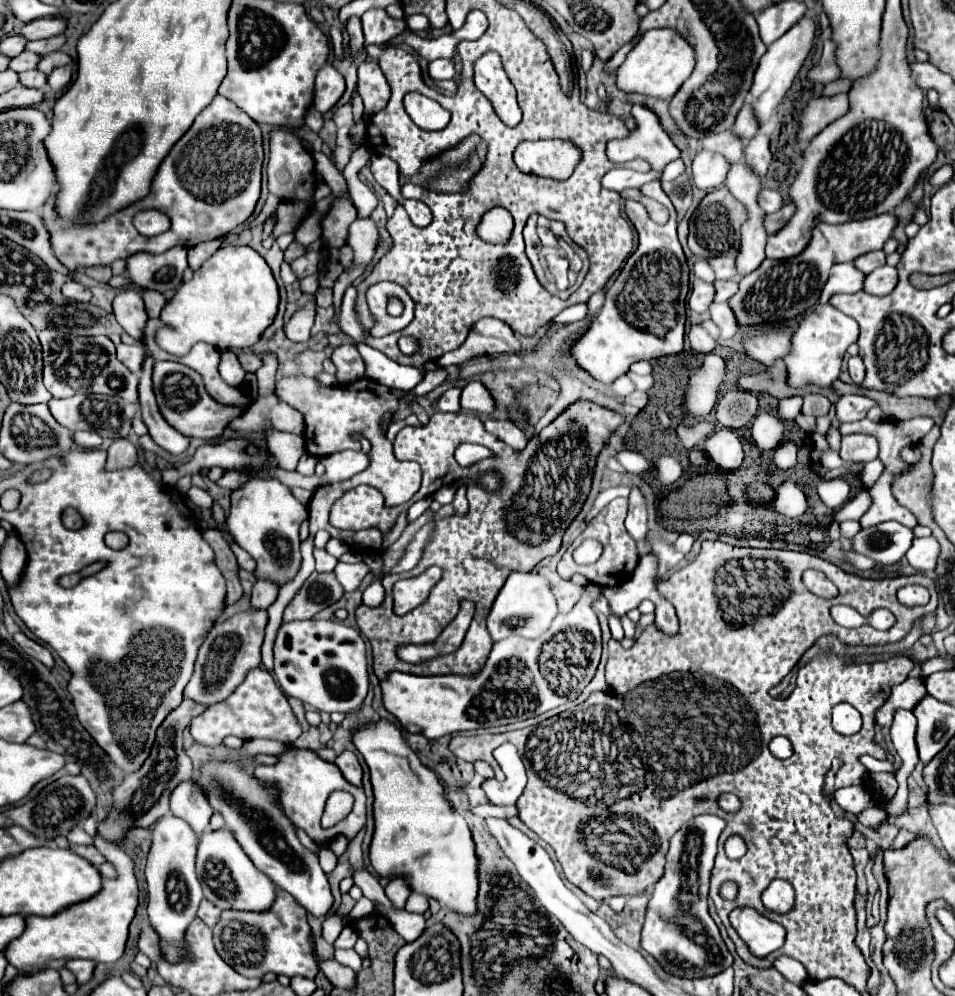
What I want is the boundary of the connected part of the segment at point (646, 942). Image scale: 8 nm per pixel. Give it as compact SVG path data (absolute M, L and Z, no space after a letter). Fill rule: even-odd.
M699 815L689 819L689 823L685 823L671 837L665 873L655 883L655 891L647 907L645 925L641 931L641 947L653 955L667 973L683 979L719 975L733 965L733 957L707 909L709 875L713 869L717 839L723 827L723 819Z

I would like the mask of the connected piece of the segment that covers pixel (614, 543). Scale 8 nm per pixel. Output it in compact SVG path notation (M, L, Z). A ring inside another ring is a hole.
M615 499L615 501L611 501L611 503L587 525L587 529L581 533L581 539L593 537L593 539L597 539L597 541L603 545L603 555L601 555L601 559L599 559L595 565L589 565L589 567L577 565L577 563L573 561L573 557L571 557L571 553L573 553L573 549L575 549L575 545L577 545L577 543L573 543L573 545L565 551L563 559L559 561L559 567L557 567L559 575L561 575L563 579L571 579L573 573L583 573L591 583L597 583L597 585L601 585L601 587L609 587L609 585L617 585L617 583L619 583L619 573L621 573L621 571L633 571L633 567L637 565L637 549L635 549L635 541L629 539L629 533L625 531L625 525L623 525L625 517L627 517L627 499Z

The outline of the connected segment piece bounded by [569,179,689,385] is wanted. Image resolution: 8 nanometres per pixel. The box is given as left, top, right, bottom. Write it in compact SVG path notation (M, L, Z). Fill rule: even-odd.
M659 181L645 183L639 187L643 197L651 197L669 207L669 221L657 225L649 219L643 203L635 199L625 199L625 213L637 229L637 249L623 263L619 275L607 287L605 303L587 331L571 345L569 353L573 361L587 371L595 381L611 385L617 377L629 371L629 365L643 359L657 359L665 355L677 355L683 351L683 333L685 333L685 297L689 291L689 267L683 255L683 249L677 241L677 215L663 193ZM627 317L633 317L631 321ZM641 323L641 325L637 325ZM649 323L665 323L665 335L653 335L655 327Z

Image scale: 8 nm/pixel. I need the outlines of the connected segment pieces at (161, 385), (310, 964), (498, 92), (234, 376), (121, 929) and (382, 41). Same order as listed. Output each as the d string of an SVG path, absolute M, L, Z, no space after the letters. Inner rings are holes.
M157 361L153 367L153 391L155 391L157 405L165 421L187 437L199 437L199 439L221 437L225 425L229 425L235 417L241 415L239 407L221 405L213 401L203 387L201 375L181 363Z
M277 889L275 895L277 897L269 911L223 911L221 919L213 927L213 943L217 953L225 963L245 977L261 979L265 973L273 971L277 975L301 975L313 979L319 965L313 953L315 949L307 913L287 891Z
M491 51L477 59L473 81L475 87L491 101L495 113L503 119L505 125L513 127L521 121L521 109L515 99L515 87L507 79L497 53Z
M221 351L221 363L219 363L219 373L223 381L231 387L239 387L243 383L245 371L241 369L237 355L233 351Z
M101 835L95 837L95 847L107 859L107 863L115 867L117 877L103 879L99 895L93 895L93 899L87 899L85 903L73 903L73 907L61 911L61 915L51 915L49 919L27 915L23 935L17 937L17 941L13 939L3 951L5 959L17 967L19 975L33 975L43 969L61 969L67 961L73 959L115 963L123 955L129 923L139 903L133 859L121 851L121 847L101 839Z
M369 9L361 17L361 23L365 45L387 45L407 29L407 23L403 19L391 19L383 9Z

